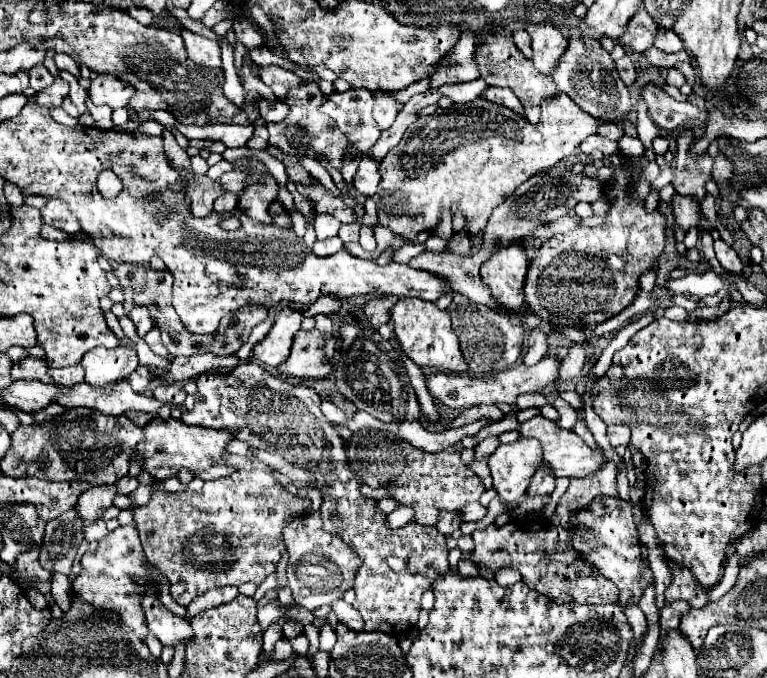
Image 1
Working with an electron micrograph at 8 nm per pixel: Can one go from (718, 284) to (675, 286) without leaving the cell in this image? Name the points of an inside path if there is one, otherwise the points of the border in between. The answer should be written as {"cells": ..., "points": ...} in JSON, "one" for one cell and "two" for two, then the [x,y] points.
{"cells":"one","points":[[696,284]]}

